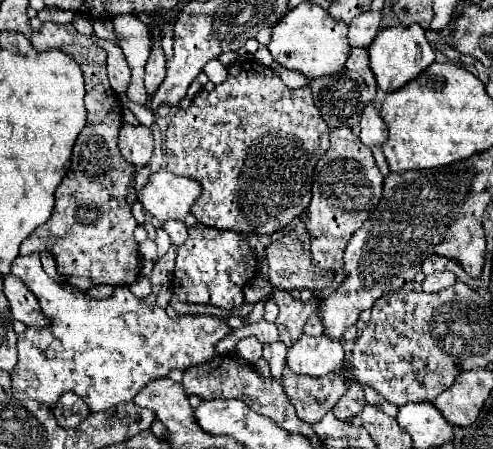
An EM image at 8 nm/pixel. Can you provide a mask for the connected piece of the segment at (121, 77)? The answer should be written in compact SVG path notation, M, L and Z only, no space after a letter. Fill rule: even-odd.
M92 35L94 43L98 43L108 53L108 81L116 93L124 93L130 83L130 69L126 67L126 59L122 55L122 49L114 41L100 39L98 35Z

